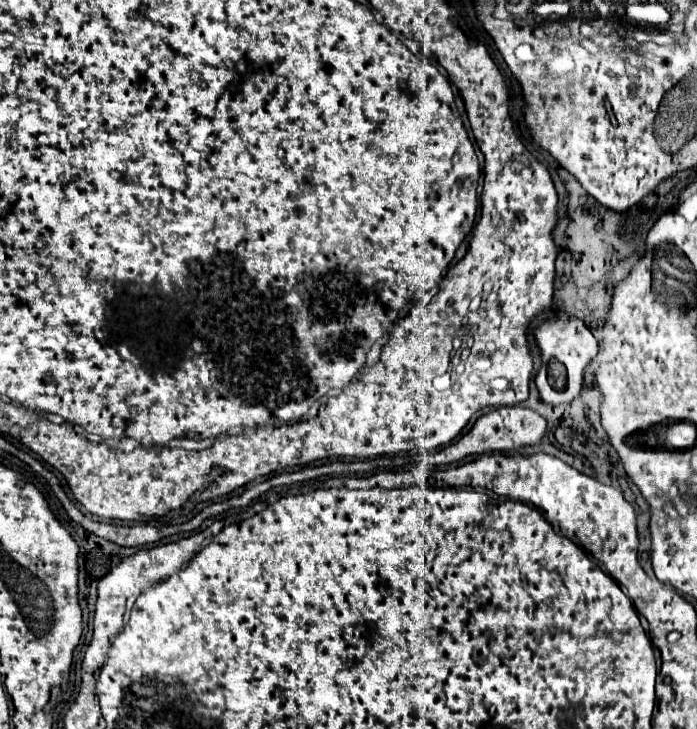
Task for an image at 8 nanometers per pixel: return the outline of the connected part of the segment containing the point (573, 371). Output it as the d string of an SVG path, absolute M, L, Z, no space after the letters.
M562 317L562 319L544 321L534 331L534 335L536 335L536 343L542 353L542 367L536 375L536 387L540 391L542 401L550 403L550 405L572 403L582 391L584 369L598 353L598 341L590 333L590 329L584 325L584 321L580 321L576 317Z

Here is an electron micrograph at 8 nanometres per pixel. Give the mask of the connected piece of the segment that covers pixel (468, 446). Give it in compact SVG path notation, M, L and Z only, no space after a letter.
M514 405L514 407L500 407L500 409L492 409L490 413L484 413L482 417L476 419L474 427L462 435L456 443L428 455L428 463L430 465L448 465L454 461L460 461L466 455L476 455L476 453L492 453L492 451L502 451L502 453L514 453L522 447L534 447L542 441L546 433L546 419L542 415L538 415L532 409Z

